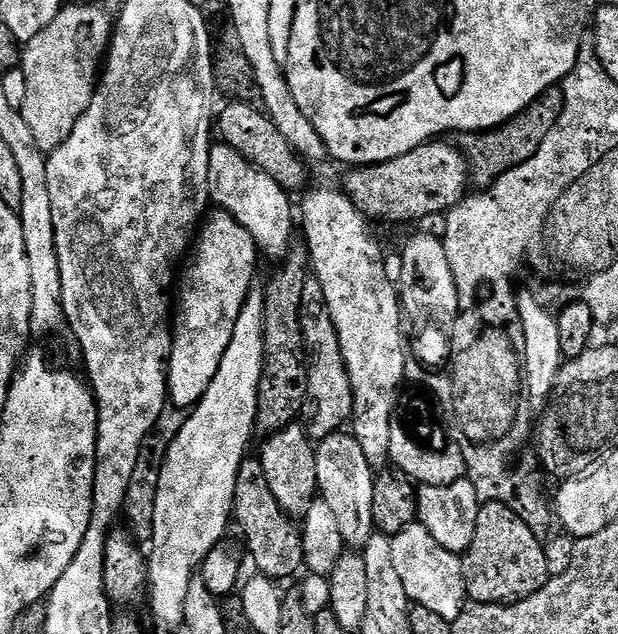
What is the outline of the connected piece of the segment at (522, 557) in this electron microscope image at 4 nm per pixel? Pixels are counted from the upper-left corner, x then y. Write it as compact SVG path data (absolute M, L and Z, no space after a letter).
M485 502L479 506L477 531L473 543L462 554L463 588L466 596L477 605L516 605L529 599L549 576L546 569L544 542L535 538L536 530L526 525L503 502Z

